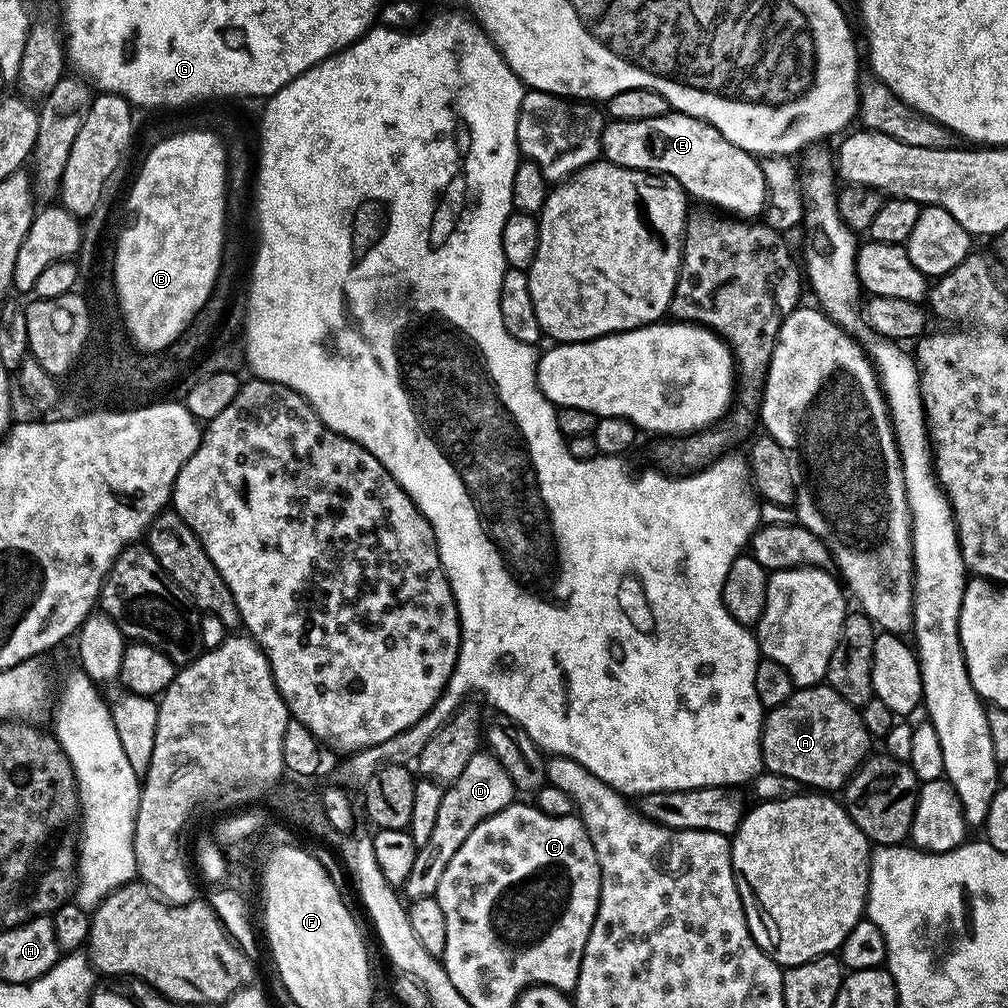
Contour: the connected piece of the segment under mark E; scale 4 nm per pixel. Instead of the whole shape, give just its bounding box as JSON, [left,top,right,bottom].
[600,110,766,218]

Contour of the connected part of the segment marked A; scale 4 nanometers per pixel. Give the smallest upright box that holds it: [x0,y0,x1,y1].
[760,682,870,790]

